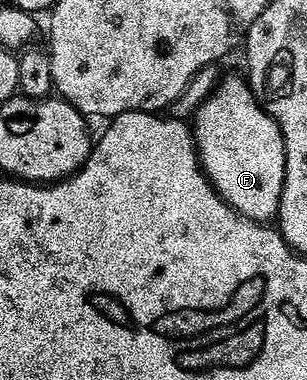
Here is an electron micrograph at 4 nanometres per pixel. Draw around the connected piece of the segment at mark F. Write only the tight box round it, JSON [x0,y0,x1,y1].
[192,74,286,223]

